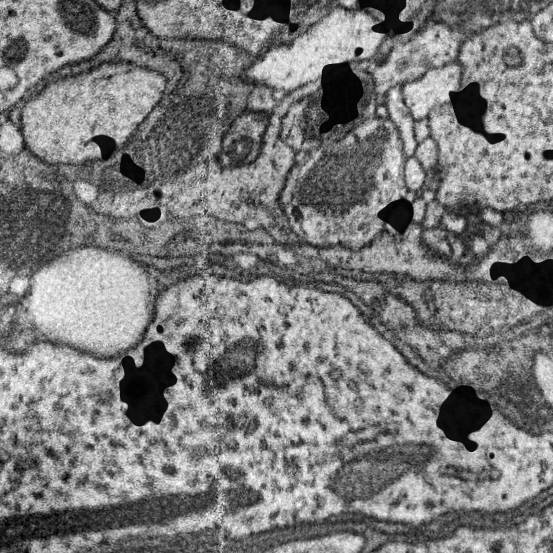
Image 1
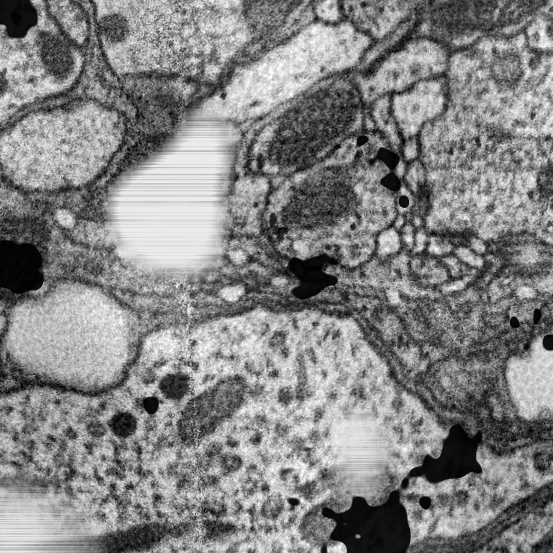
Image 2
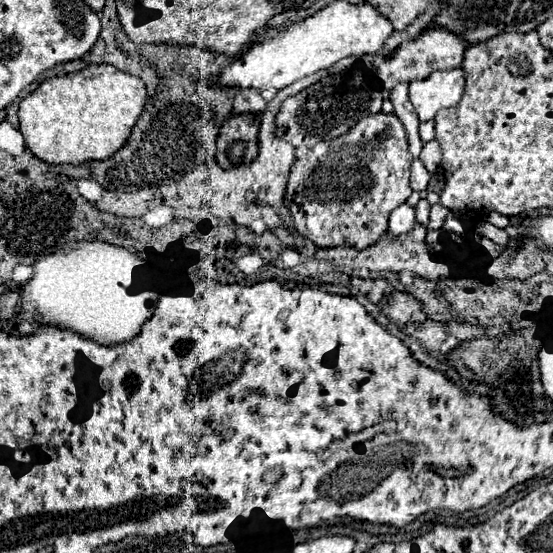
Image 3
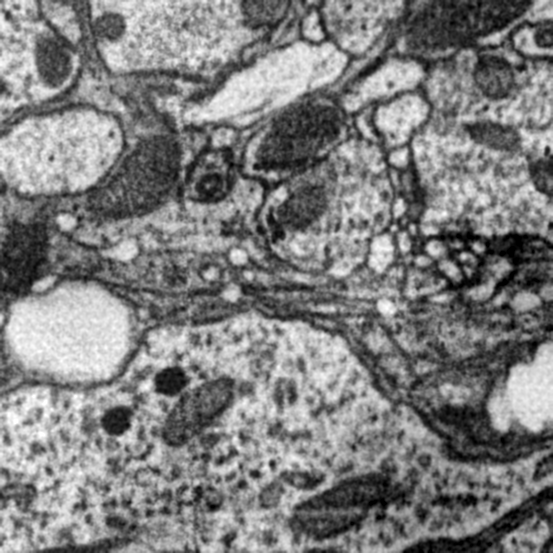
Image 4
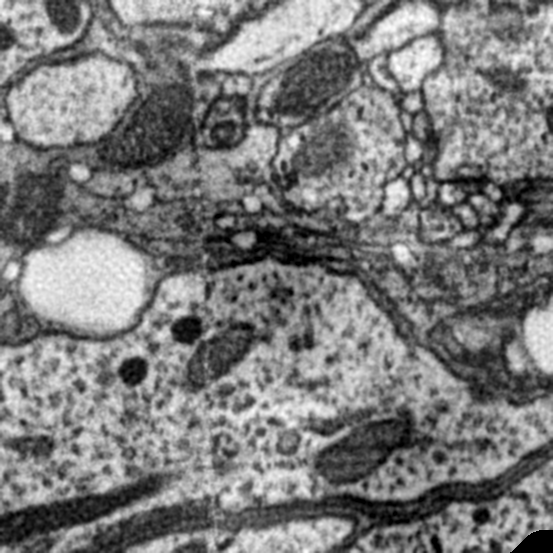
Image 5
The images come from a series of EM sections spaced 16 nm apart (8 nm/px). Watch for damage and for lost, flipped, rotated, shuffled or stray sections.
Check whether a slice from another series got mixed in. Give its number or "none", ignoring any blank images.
none

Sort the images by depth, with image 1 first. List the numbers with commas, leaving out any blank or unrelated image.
1, 3, 2, 5, 4

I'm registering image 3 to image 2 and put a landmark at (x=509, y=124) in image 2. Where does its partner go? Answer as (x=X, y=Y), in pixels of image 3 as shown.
(x=524, y=112)

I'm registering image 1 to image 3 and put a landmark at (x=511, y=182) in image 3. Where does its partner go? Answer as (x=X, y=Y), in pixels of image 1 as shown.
(x=506, y=176)

